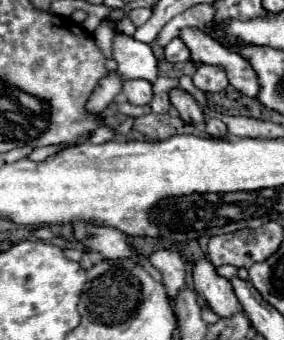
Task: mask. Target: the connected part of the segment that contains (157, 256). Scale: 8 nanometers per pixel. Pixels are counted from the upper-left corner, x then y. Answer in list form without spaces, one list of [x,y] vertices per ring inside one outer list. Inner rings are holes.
[[[158,249],[148,255],[148,261],[152,263],[154,269],[160,271],[168,297],[176,297],[176,293],[186,285],[184,281],[186,271],[184,271],[184,263],[180,255],[170,249]]]

